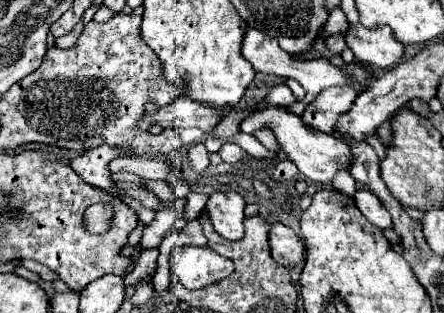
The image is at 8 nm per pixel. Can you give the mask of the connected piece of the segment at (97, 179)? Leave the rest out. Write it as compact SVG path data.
M99 145L93 149L87 149L83 155L73 157L71 159L71 169L83 177L87 183L95 185L95 187L103 187L103 189L111 189L117 187L111 179L111 173L107 171L107 163L115 157L121 155L131 155L131 151L123 149L123 147L111 147L111 145Z

